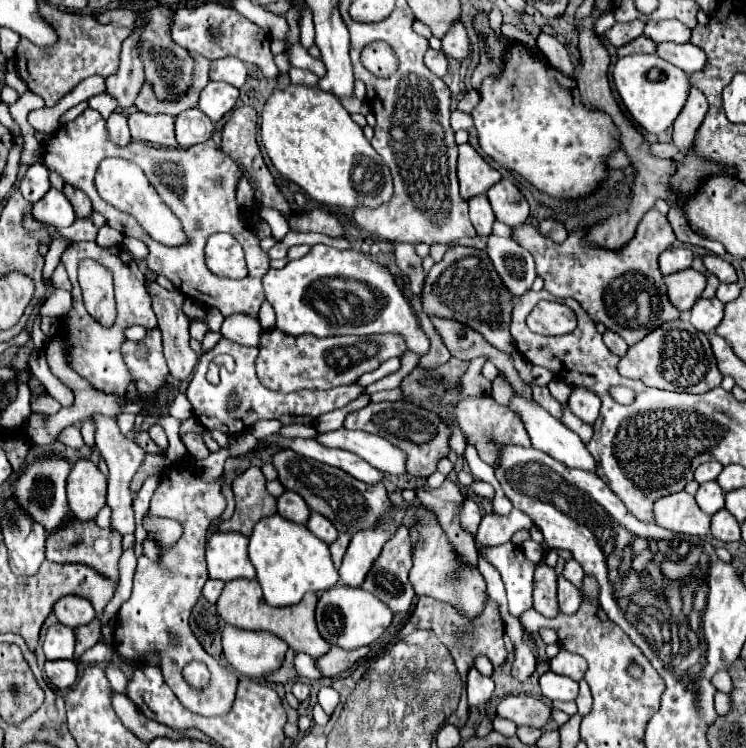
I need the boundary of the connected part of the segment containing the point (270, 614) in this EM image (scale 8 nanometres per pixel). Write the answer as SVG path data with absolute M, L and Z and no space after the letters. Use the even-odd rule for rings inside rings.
M238 578L232 580L224 586L224 592L220 594L216 608L218 614L232 626L236 628L244 628L244 630L266 630L272 632L276 636L280 636L294 652L304 652L312 658L320 658L324 656L330 646L328 642L324 642L324 638L320 636L316 622L314 622L314 608L316 608L316 594L308 592L308 596L304 596L304 600L300 600L300 604L294 604L292 608L272 608L264 602L262 598L262 588L258 584L258 580L246 580L246 578Z

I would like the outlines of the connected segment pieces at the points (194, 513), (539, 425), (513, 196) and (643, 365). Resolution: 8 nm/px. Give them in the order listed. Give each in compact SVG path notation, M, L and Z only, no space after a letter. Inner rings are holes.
M176 462L164 476L160 478L158 488L154 490L152 502L148 516L158 516L158 518L170 518L182 524L182 536L178 538L176 544L170 548L162 546L152 532L148 532L148 540L156 546L160 560L154 562L146 554L138 558L138 568L134 574L134 590L130 600L126 600L118 612L116 626L114 626L114 650L134 662L134 664L144 664L148 654L158 654L158 666L162 670L164 682L170 686L170 690L176 694L176 698L194 714L200 716L218 716L218 714L228 714L234 698L236 698L236 686L238 686L238 676L226 670L224 666L218 664L196 640L196 636L190 630L190 614L200 598L202 586L208 580L208 570L206 570L206 560L204 560L204 548L206 548L206 534L212 524L226 508L226 498L222 496L222 478L216 480L204 480L198 472L194 462ZM170 632L178 634L178 642L170 642ZM192 660L202 660L210 670L212 670L212 684L198 692L188 682L182 678L182 668L192 662Z
M510 386L510 388L512 388L512 396L510 396L510 402L508 402L508 410L514 412L514 414L522 420L522 424L524 424L528 436L530 436L532 448L538 448L538 450L550 454L552 458L560 460L562 464L566 464L566 466L570 466L570 468L582 468L582 470L594 472L596 460L594 460L592 454L586 450L584 442L582 442L570 428L566 428L560 420L556 420L554 416L550 416L540 404L536 404L536 400L524 396L524 394L518 392L514 386Z
M502 178L486 192L496 218L508 226L522 226L530 214L530 206L512 180Z
M684 320L662 324L644 340L630 346L626 356L618 362L618 372L626 378L642 380L646 386L652 388L688 394L704 394L720 386L722 382L722 374L716 366L716 358L706 334L698 332L696 328L692 328L690 322Z

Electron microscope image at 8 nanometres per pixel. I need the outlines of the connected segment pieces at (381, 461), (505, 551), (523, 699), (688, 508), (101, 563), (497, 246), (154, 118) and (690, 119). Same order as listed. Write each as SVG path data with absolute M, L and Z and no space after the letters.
M340 428L334 432L318 434L316 440L328 448L342 448L342 450L354 452L384 474L392 474L392 476L404 476L406 474L404 452L400 448L396 448L394 444L390 444L382 436L368 434L362 430Z
M506 542L504 546L484 548L482 550L486 560L496 566L496 570L502 574L502 581L508 594L510 614L520 618L522 612L532 608L532 576L536 570L536 564L526 560L520 546Z
M518 694L508 696L498 704L498 716L512 720L518 726L542 728L552 718L552 708L540 698L534 698L530 694Z
M684 490L660 498L654 504L654 516L658 526L672 532L692 534L700 538L710 532L710 516L702 512L694 496Z
M70 522L64 528L52 532L46 540L46 558L50 562L58 564L88 564L96 568L102 576L108 576L110 580L118 580L118 560L122 556L122 538L120 534L112 530L102 530L96 526L96 522Z
M490 236L486 254L492 260L502 284L512 292L512 296L520 298L524 292L530 290L536 268L534 268L534 258L528 250L518 246L510 238L500 238L500 236Z
M136 110L128 116L128 126L132 140L142 140L154 146L168 148L178 146L174 138L174 118L168 114L144 114Z
M694 86L690 88L690 96L686 100L684 110L680 112L680 116L676 118L674 126L672 126L672 142L676 144L676 148L680 150L680 154L688 154L694 148L694 136L704 120L708 112L704 94L700 94Z

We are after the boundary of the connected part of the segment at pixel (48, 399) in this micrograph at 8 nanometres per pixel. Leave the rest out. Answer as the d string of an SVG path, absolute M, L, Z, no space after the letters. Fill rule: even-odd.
M48 393L32 396L30 407L33 413L45 414L48 416L56 414L61 404Z

